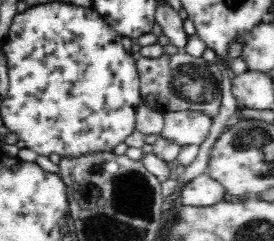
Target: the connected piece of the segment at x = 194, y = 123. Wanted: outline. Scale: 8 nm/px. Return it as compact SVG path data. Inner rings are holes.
M177 111L164 114L163 128L158 138L185 145L199 145L209 136L212 119L199 111Z

